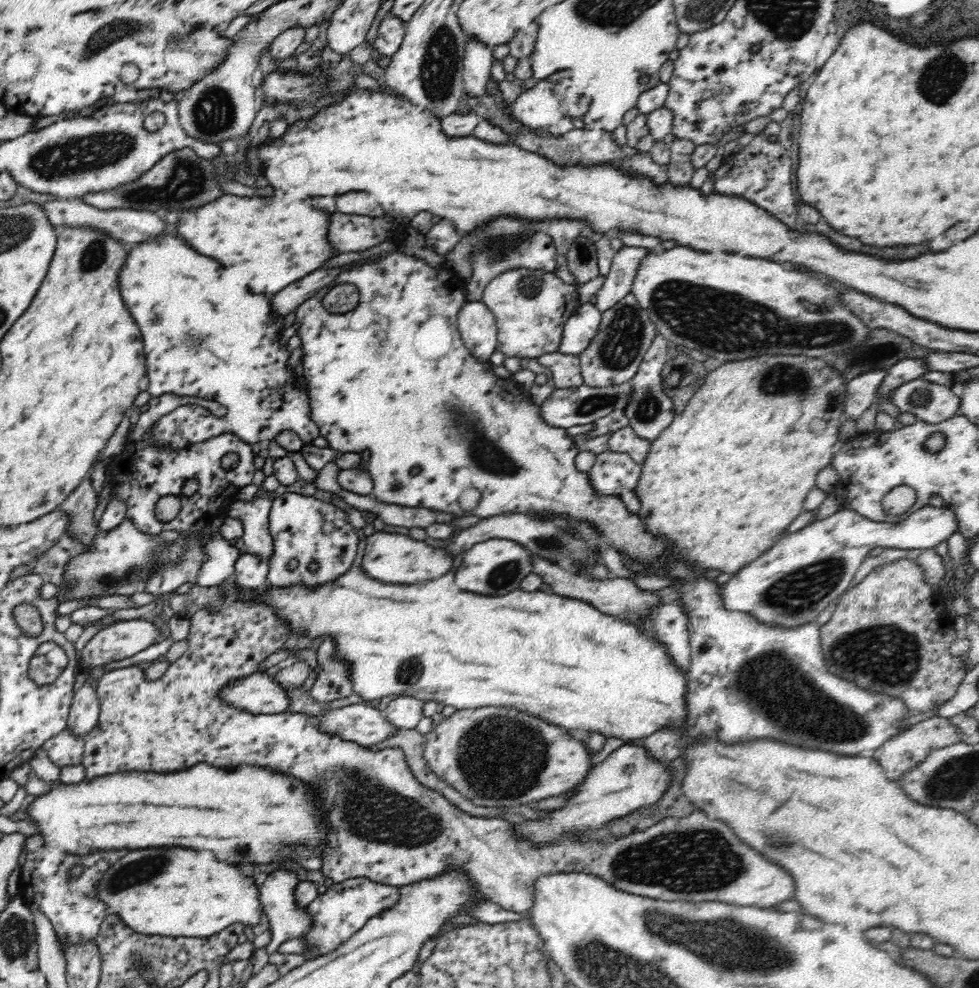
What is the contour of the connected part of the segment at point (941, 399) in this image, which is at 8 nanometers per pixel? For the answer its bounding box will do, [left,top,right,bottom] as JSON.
[892,379,959,424]

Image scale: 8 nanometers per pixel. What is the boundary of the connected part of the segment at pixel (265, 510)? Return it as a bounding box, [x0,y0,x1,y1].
[228,496,272,560]

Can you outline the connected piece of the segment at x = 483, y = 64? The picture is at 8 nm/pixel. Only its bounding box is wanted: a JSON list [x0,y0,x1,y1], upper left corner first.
[463,40,492,98]

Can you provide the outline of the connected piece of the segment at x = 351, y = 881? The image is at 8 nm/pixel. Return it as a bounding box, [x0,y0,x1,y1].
[299,878,397,958]

